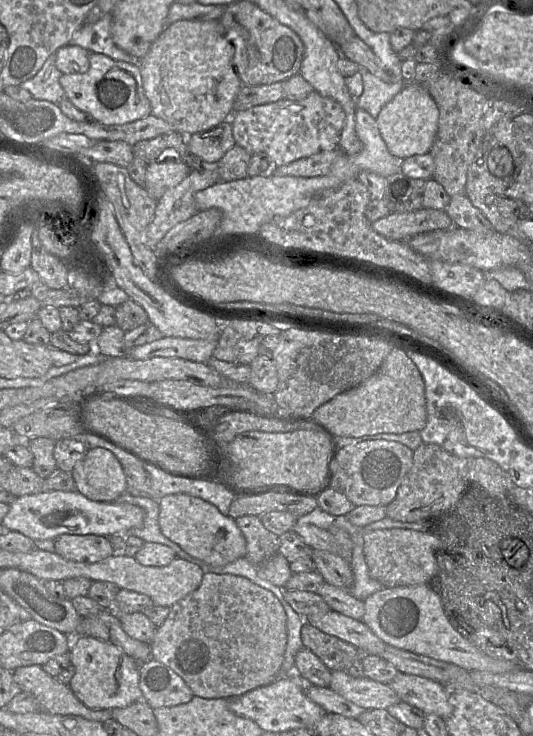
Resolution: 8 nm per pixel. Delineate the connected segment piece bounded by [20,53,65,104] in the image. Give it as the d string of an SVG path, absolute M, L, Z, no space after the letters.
M51 54L37 74L20 86L29 91L33 98L58 104L65 98L59 79L61 72L56 67L56 54Z

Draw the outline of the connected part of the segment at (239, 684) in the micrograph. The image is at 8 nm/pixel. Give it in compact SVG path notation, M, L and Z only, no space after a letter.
M206 572L200 586L170 607L164 623L156 628L143 612L123 614L119 621L133 639L151 645L152 658L174 670L202 698L227 698L268 685L281 676L287 644L287 616L277 597L246 577Z

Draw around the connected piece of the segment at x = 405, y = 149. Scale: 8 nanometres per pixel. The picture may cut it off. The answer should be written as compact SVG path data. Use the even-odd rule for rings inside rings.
M406 82L402 90L383 106L375 118L388 151L395 157L407 158L429 153L437 134L439 109L425 88L418 82Z

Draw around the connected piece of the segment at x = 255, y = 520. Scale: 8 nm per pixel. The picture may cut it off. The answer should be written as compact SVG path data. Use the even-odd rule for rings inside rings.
M245 515L235 519L246 540L245 558L259 566L278 553L279 536L269 531L256 515Z

